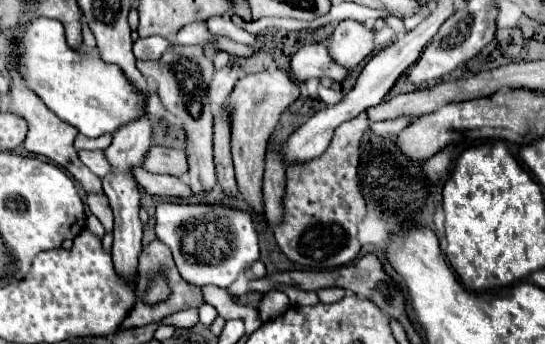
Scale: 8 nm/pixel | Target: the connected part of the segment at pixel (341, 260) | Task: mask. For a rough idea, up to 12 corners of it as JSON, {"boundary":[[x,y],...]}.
{"boundary":[[366,111],[286,169],[286,257],[336,269],[360,253]]}

